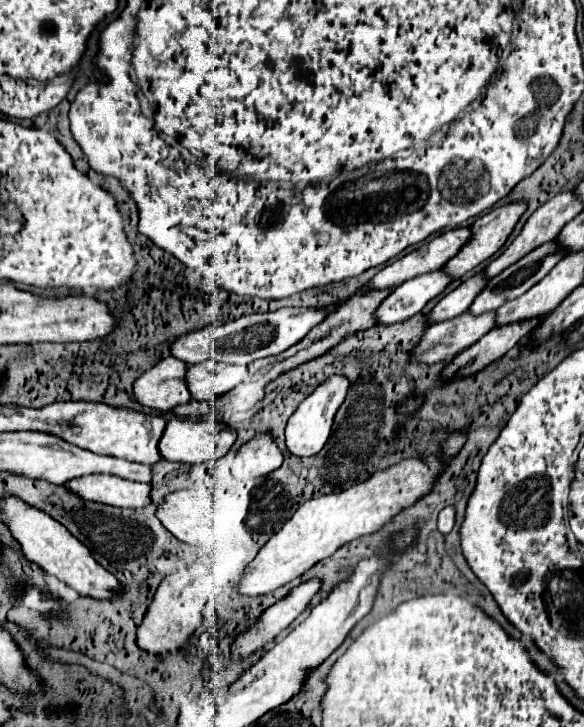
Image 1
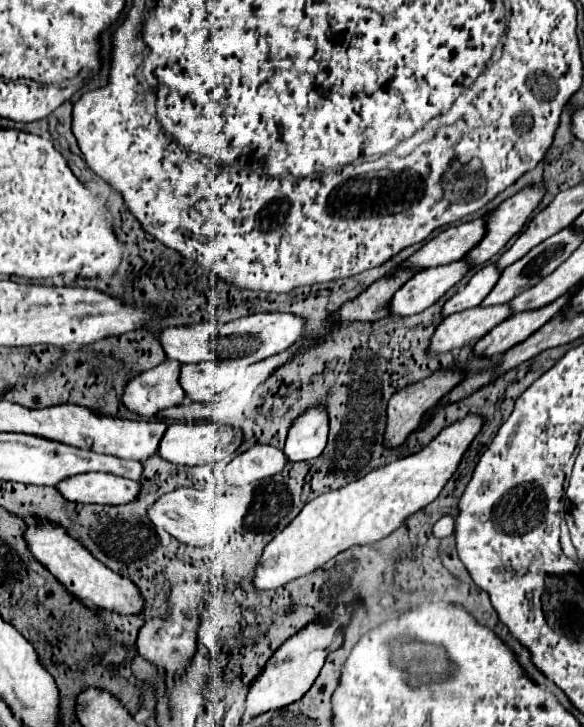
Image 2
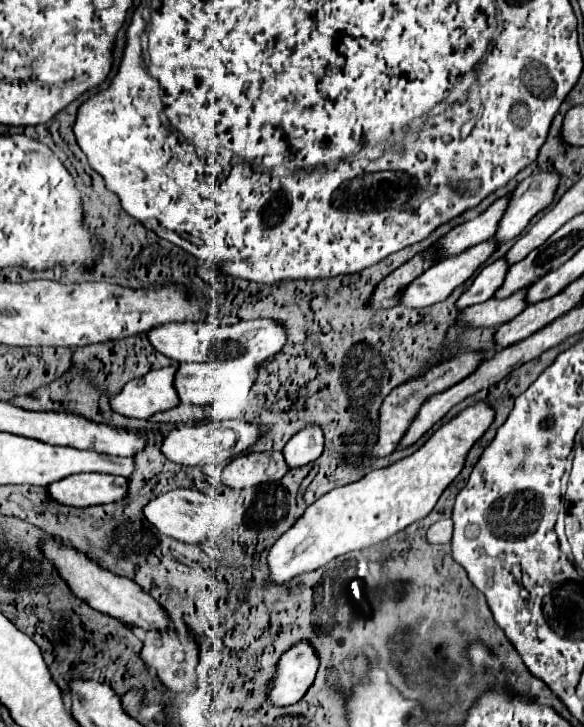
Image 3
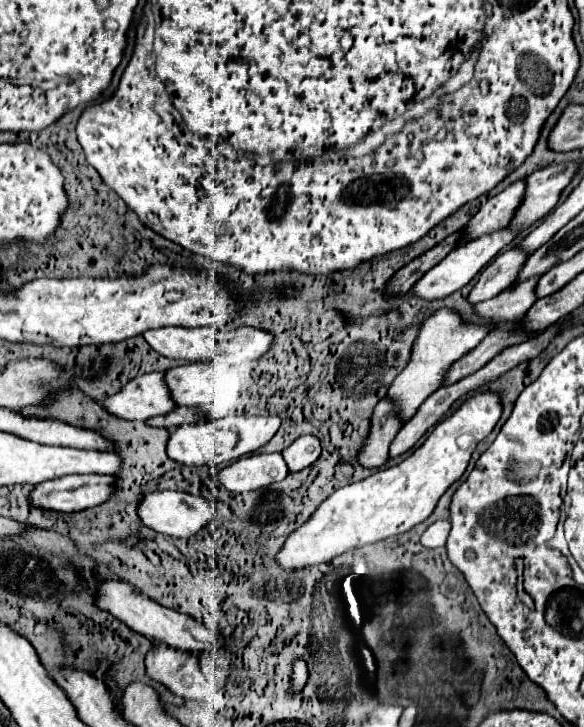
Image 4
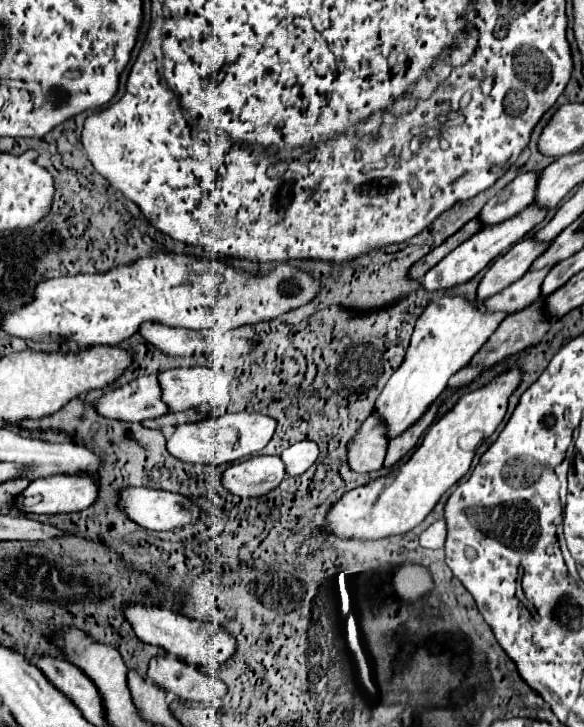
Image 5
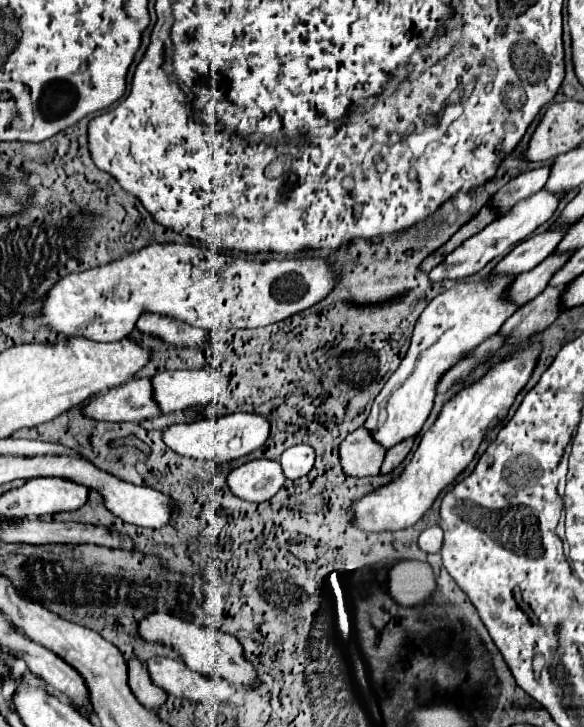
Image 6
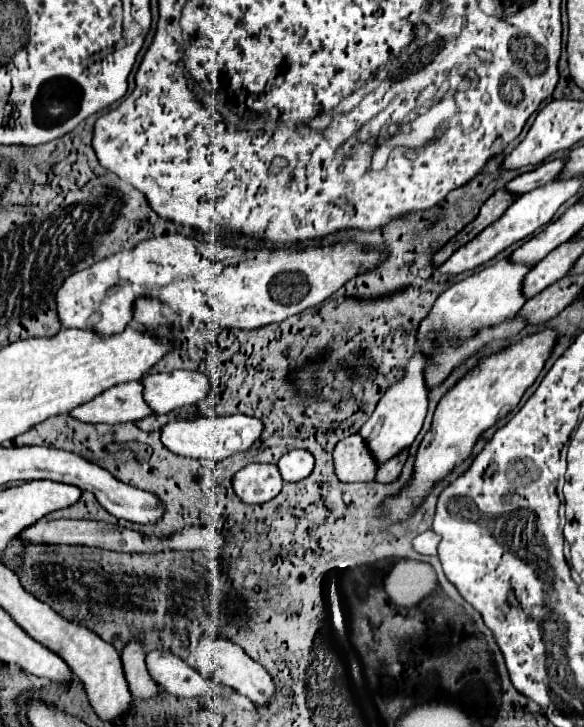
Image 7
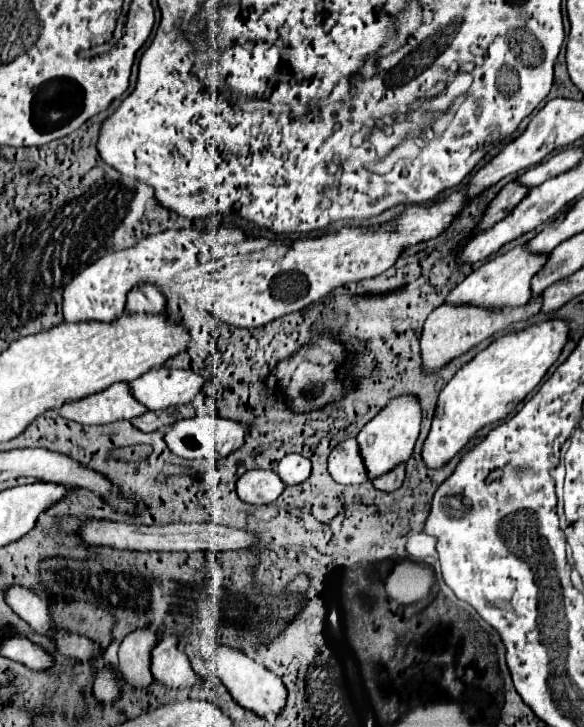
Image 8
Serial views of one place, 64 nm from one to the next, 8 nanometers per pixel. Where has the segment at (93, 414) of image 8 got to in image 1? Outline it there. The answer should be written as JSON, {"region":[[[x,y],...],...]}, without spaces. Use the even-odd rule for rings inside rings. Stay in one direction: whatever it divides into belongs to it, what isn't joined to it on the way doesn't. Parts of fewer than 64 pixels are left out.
{"region":[[[174,356],[162,358],[136,380],[136,400],[158,412],[172,410],[174,406],[188,402],[190,390],[186,384],[186,372],[186,362]]]}

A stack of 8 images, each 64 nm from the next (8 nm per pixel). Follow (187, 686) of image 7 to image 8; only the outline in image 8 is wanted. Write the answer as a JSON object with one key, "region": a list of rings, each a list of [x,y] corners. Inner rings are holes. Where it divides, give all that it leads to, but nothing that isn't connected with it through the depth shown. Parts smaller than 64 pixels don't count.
{"region":[[[162,640],[158,646],[154,646],[150,670],[154,680],[168,688],[194,688],[202,682],[192,670],[186,654],[182,654],[170,640]]]}

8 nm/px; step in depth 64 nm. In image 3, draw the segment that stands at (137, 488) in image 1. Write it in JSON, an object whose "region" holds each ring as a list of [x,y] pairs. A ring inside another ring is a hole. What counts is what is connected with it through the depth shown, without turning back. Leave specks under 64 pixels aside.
{"region":[[[90,472],[58,480],[48,486],[48,492],[62,504],[84,508],[124,500],[128,494],[128,480],[124,476]]]}

